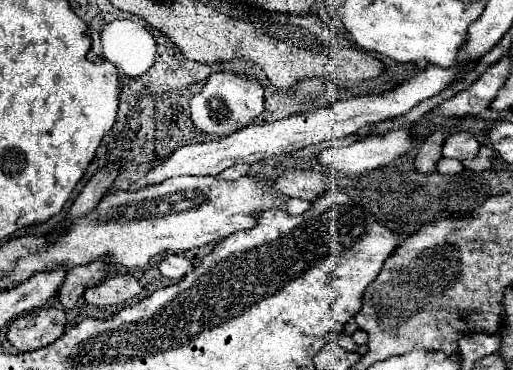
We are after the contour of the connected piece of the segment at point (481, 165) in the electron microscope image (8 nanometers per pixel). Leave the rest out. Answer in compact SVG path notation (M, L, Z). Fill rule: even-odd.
M481 147L475 159L463 161L463 167L469 171L485 171L485 169L489 169L489 165L493 165L493 161L495 161L493 151L489 147Z

